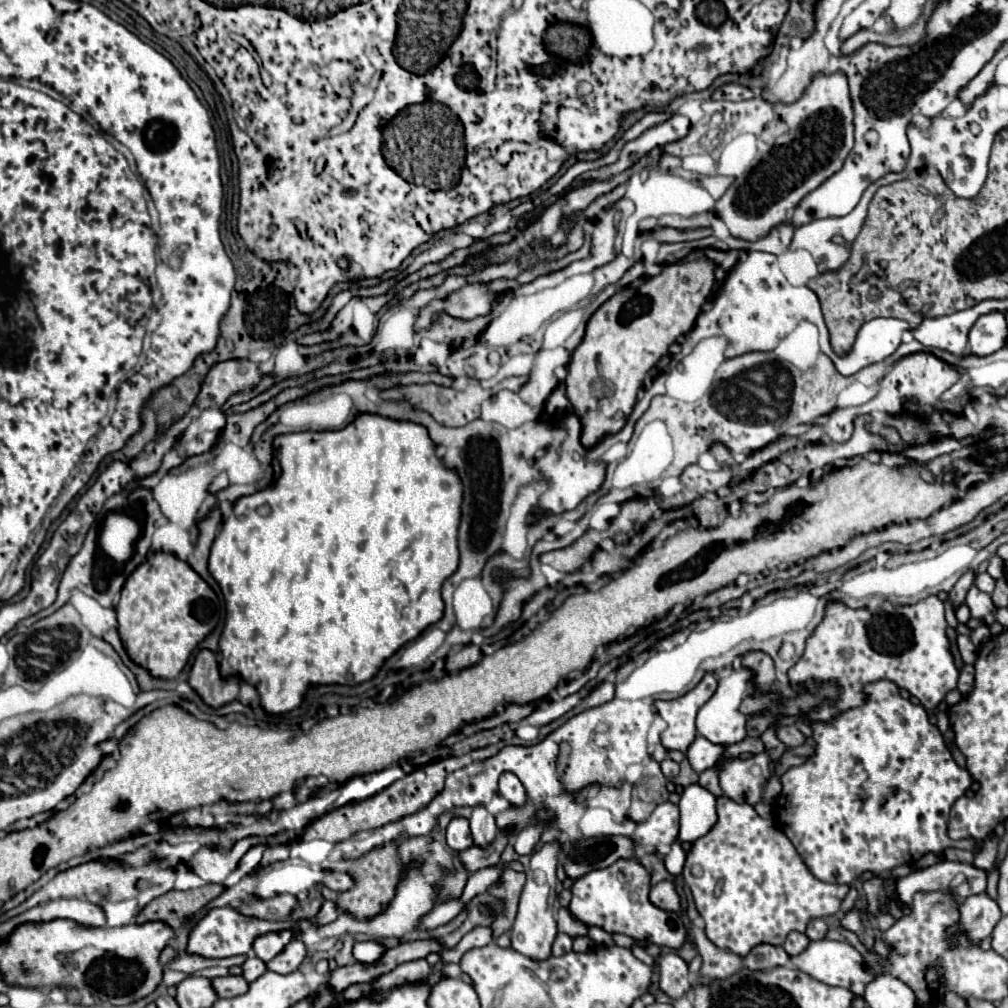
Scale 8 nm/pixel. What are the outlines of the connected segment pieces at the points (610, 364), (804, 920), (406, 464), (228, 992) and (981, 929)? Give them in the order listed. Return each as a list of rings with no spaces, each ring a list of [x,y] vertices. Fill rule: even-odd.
[[[701,256],[693,262],[667,264],[663,266],[661,274],[649,276],[637,288],[627,286],[619,290],[591,316],[585,330],[585,338],[571,356],[569,374],[565,380],[567,398],[571,400],[573,412],[579,414],[579,418],[583,418],[585,436],[581,438],[581,442],[585,448],[593,448],[605,434],[615,434],[623,428],[637,402],[637,394],[643,386],[645,374],[657,364],[657,360],[663,354],[667,354],[669,344],[673,344],[683,332],[693,330],[701,306],[709,298],[711,288],[715,284],[715,268],[717,264],[707,256]]]
[[[725,796],[717,798],[715,826],[693,842],[683,876],[705,920],[707,938],[739,956],[747,956],[755,944],[781,944],[791,930],[805,932],[813,918],[837,914],[849,892],[847,884],[817,880],[773,820],[765,820],[753,806],[731,802]]]
[[[363,412],[341,430],[279,434],[273,440],[273,450],[273,482],[267,488],[249,496],[241,496],[235,502],[233,514],[225,520],[219,536],[211,546],[209,572],[219,582],[227,604],[225,628],[219,640],[219,666],[223,674],[239,674],[245,682],[253,684],[259,692],[263,708],[271,714],[277,714],[297,708],[311,684],[359,684],[373,678],[381,664],[405,642],[415,640],[425,628],[441,620],[441,586],[459,566],[457,526],[461,518],[463,488],[457,470],[445,468],[443,460],[437,458],[435,444],[429,438],[427,428],[409,420],[393,420],[387,416]]]
[[[223,976],[223,978],[213,978],[211,986],[219,998],[233,998],[241,996],[247,992],[247,982],[243,976]]]
[[[987,892],[969,896],[961,904],[961,920],[959,926],[951,928],[951,934],[963,930],[971,942],[981,942],[981,938],[987,938],[995,924],[1001,920],[1001,910],[997,906],[997,900],[993,900]]]

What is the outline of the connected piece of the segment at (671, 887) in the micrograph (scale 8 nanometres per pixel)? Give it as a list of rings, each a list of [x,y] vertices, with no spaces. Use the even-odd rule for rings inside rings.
[[[663,880],[659,884],[655,884],[651,888],[651,902],[655,902],[655,906],[663,908],[663,910],[681,910],[681,898],[675,890],[675,882],[671,880]]]

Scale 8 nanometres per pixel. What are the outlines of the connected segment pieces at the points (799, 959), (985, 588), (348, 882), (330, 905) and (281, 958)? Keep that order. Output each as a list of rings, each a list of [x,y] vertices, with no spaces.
[[[811,940],[809,946],[791,958],[791,962],[805,974],[809,974],[811,978],[823,982],[823,984],[829,984],[829,986],[841,986],[841,988],[847,988],[851,990],[853,994],[861,996],[867,982],[873,980],[873,972],[869,972],[867,968],[863,968],[863,958],[861,954],[847,942],[835,942],[835,940]]]
[[[983,572],[983,574],[977,574],[977,578],[975,578],[975,586],[977,586],[981,592],[991,594],[993,588],[995,588],[995,580],[993,580],[987,572]]]
[[[329,872],[323,876],[323,886],[335,890],[335,892],[343,892],[343,890],[349,890],[353,886],[353,878],[349,874],[343,874],[343,872]]]
[[[325,900],[323,906],[321,906],[321,910],[317,912],[317,916],[311,918],[311,926],[323,926],[323,924],[329,924],[329,922],[333,922],[337,916],[339,916],[339,912],[337,912],[335,902]]]
[[[291,940],[283,952],[279,952],[273,960],[267,962],[267,968],[273,970],[273,972],[279,972],[279,974],[289,974],[289,972],[295,972],[299,968],[299,964],[305,960],[307,956],[307,950],[303,946],[301,940]]]

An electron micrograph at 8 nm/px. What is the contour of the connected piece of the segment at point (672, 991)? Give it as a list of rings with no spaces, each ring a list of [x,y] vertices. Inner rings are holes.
[[[675,952],[663,954],[659,958],[659,976],[661,976],[659,978],[659,988],[671,998],[681,998],[691,988],[689,966]]]

